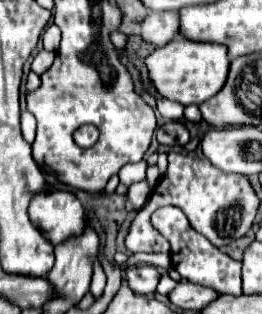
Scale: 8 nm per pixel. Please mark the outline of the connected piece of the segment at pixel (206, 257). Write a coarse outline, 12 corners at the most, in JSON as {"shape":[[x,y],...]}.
{"shape":[[176,206],[152,226],[170,260],[188,282],[242,294],[242,262],[196,234]]}

